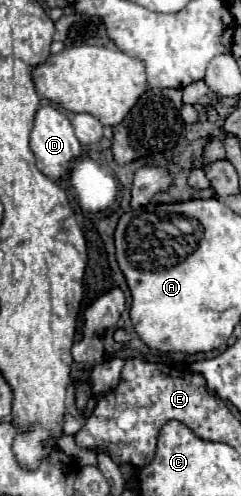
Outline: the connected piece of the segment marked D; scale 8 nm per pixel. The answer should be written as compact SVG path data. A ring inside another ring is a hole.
M43 104L35 118L33 118L33 130L31 130L31 152L37 160L37 168L47 176L47 178L61 178L71 170L71 164L75 158L81 154L81 144L75 138L73 126L65 112L57 104Z

